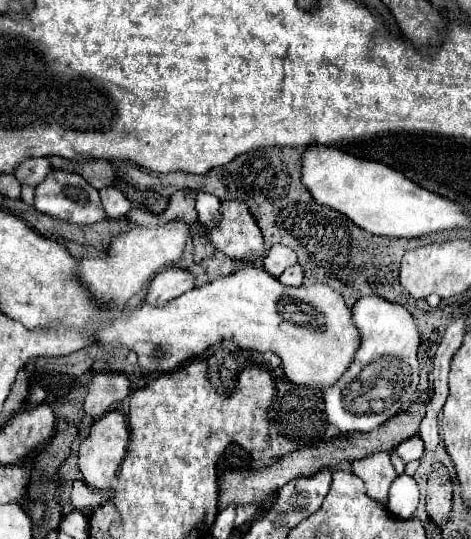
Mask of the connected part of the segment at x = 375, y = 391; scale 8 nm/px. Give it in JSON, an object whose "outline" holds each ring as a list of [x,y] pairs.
{"outline":[[[369,295],[359,299],[353,305],[353,317],[355,325],[359,325],[359,331],[363,331],[363,341],[359,351],[355,353],[355,361],[351,363],[349,371],[337,381],[337,385],[323,389],[323,399],[325,399],[325,415],[331,425],[335,425],[341,431],[371,431],[377,429],[383,421],[393,417],[395,413],[409,409],[411,399],[417,391],[419,385],[419,345],[421,345],[421,335],[419,327],[413,319],[413,315],[397,303],[385,301],[379,295]]]}

